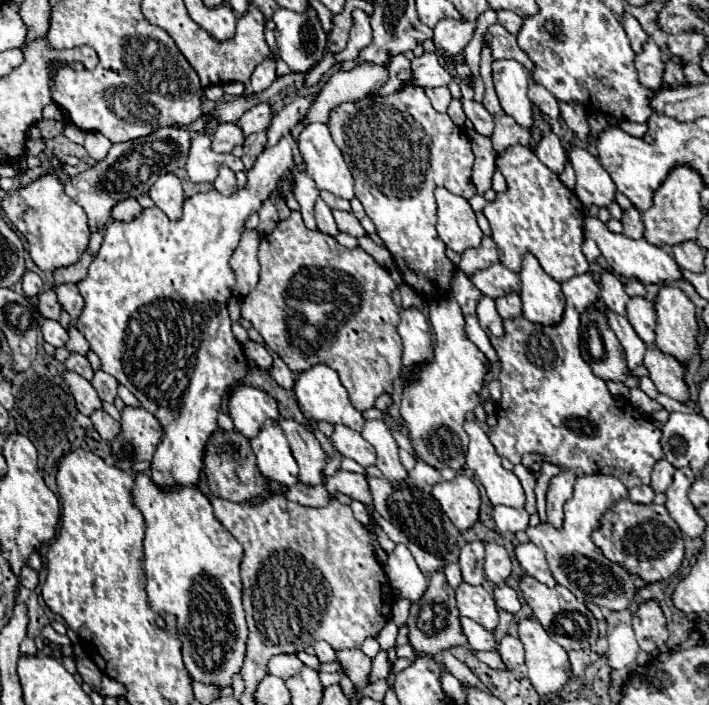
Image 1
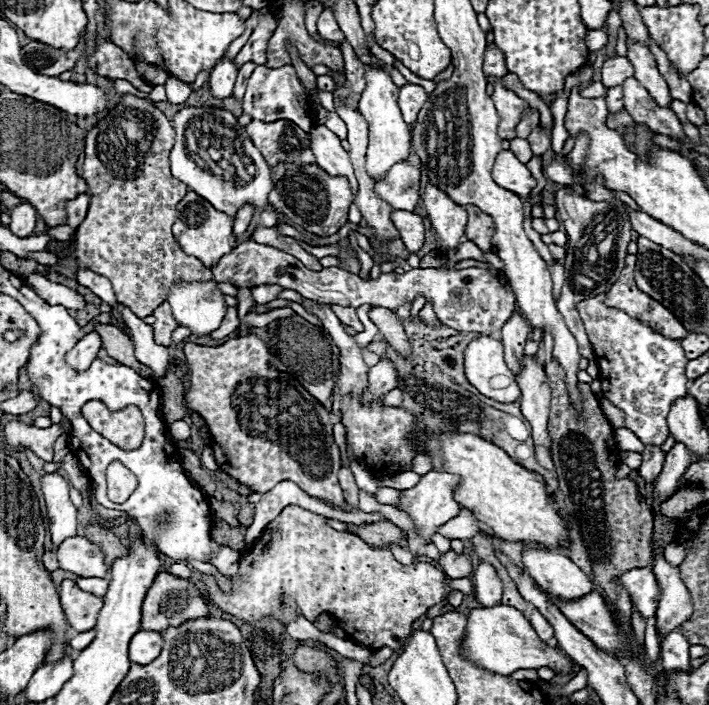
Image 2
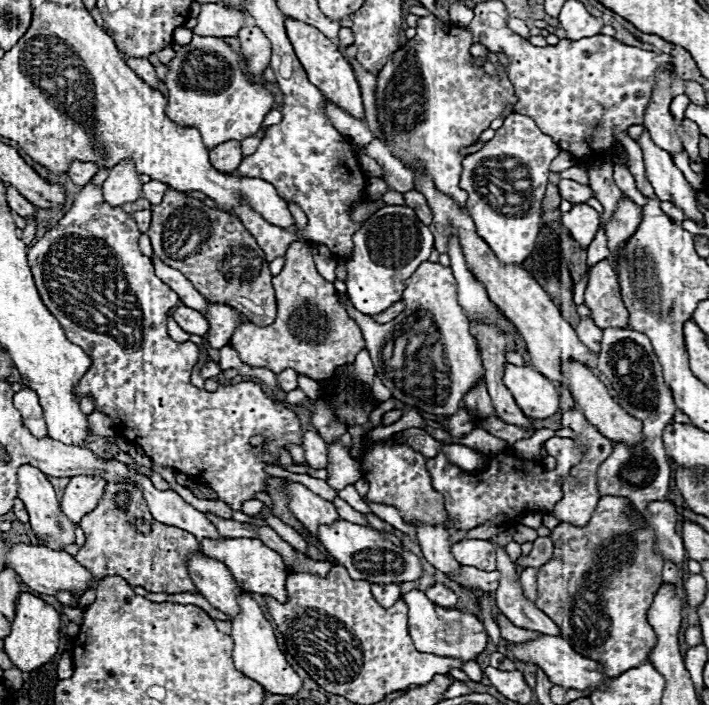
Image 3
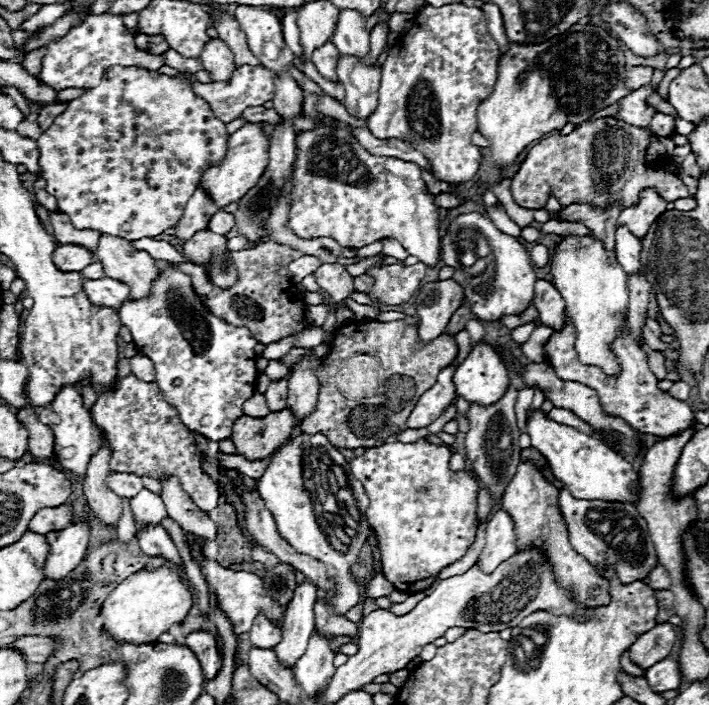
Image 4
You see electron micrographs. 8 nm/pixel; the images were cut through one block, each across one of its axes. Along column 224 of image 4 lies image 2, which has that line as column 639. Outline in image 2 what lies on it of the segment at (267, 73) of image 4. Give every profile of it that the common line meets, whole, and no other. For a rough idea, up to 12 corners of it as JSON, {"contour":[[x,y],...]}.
{"contour":[[634,76],[622,82],[624,106],[636,122],[684,138],[678,116],[658,106]]}

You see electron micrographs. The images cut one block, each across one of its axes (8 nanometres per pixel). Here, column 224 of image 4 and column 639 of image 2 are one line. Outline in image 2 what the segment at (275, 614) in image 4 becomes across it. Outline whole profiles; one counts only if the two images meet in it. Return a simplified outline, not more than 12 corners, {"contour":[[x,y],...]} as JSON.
{"contour":[[628,570],[620,584],[644,620],[656,616],[652,570]]}

